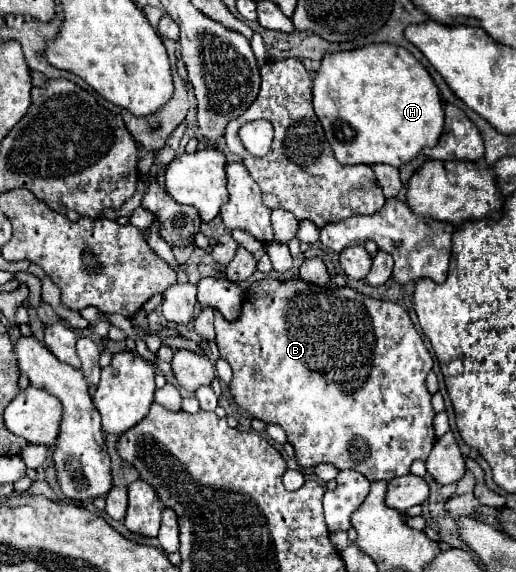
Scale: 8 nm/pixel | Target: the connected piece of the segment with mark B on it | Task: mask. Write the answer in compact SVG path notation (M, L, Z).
M266 278L262 282L256 282L250 286L250 292L244 300L242 306L242 314L236 322L228 322L220 312L214 312L214 328L216 328L216 344L220 350L220 356L232 366L234 378L230 382L230 392L236 400L238 406L242 406L244 410L248 410L254 418L264 420L264 422L272 422L278 424L286 430L288 442L294 446L296 450L296 462L306 468L306 466L316 466L316 464L332 464L338 470L346 470L352 468L360 474L364 474L370 482L376 480L392 480L396 476L404 476L410 472L410 466L414 460L426 460L436 436L434 436L434 428L432 428L432 420L434 420L434 410L432 410L432 394L426 388L426 374L432 370L434 362L430 352L426 350L420 334L416 332L408 312L404 308L400 308L394 302L388 300L374 300L368 298L364 294L360 294L354 288L334 288L334 286L314 286L308 284L304 280L288 280L288 282L280 282L280 280L272 280Z

